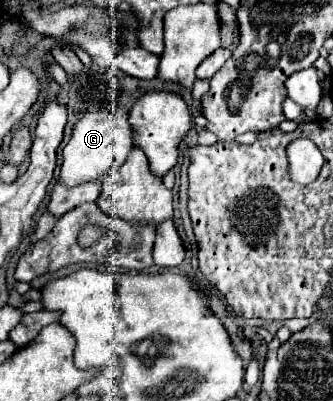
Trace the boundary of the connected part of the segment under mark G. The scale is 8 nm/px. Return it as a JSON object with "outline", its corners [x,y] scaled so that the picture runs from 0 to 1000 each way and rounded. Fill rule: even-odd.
{"outline":[[[321,274],[255,284],[219,319],[213,349],[189,374],[189,414],[177,454],[189,464],[231,464],[243,454],[273,454],[309,444],[327,424],[357,424],[399,369],[399,329],[387,319],[381,279],[351,274],[345,284]]]}

